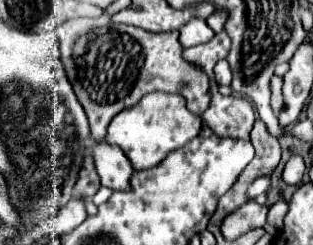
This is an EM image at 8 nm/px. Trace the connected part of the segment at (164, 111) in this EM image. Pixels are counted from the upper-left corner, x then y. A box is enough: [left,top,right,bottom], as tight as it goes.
[106,93,202,171]

